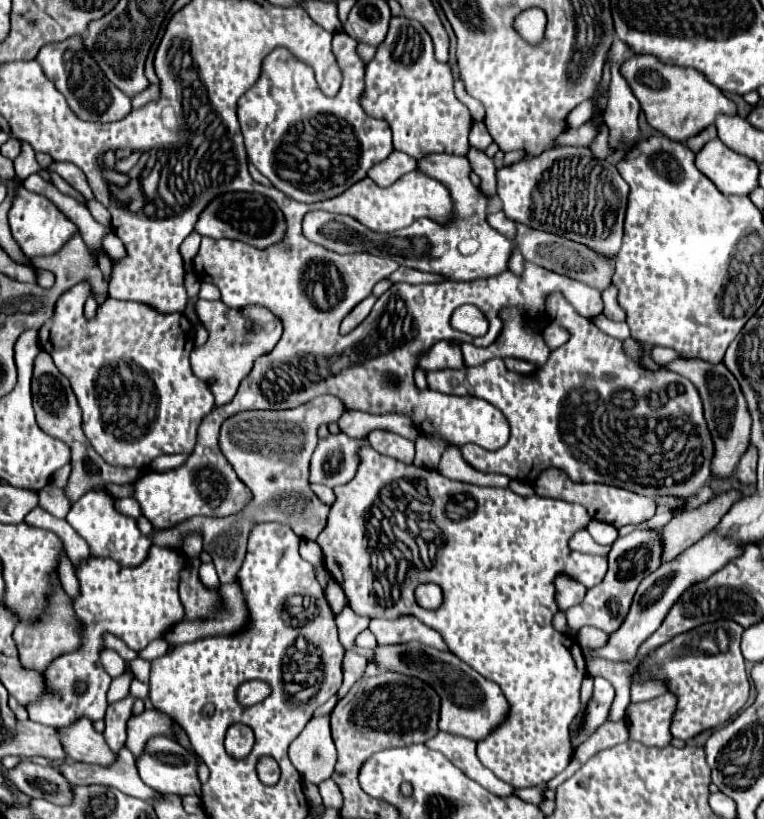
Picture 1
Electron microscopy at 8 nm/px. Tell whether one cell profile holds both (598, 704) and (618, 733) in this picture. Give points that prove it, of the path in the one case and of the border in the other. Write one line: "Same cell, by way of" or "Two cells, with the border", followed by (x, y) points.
Two cells, with the border (574, 752), (587, 739), (589, 739), (589, 737), (592, 737), (599, 730), (599, 727), (603, 726), (603, 723), (606, 723), (609, 720)

